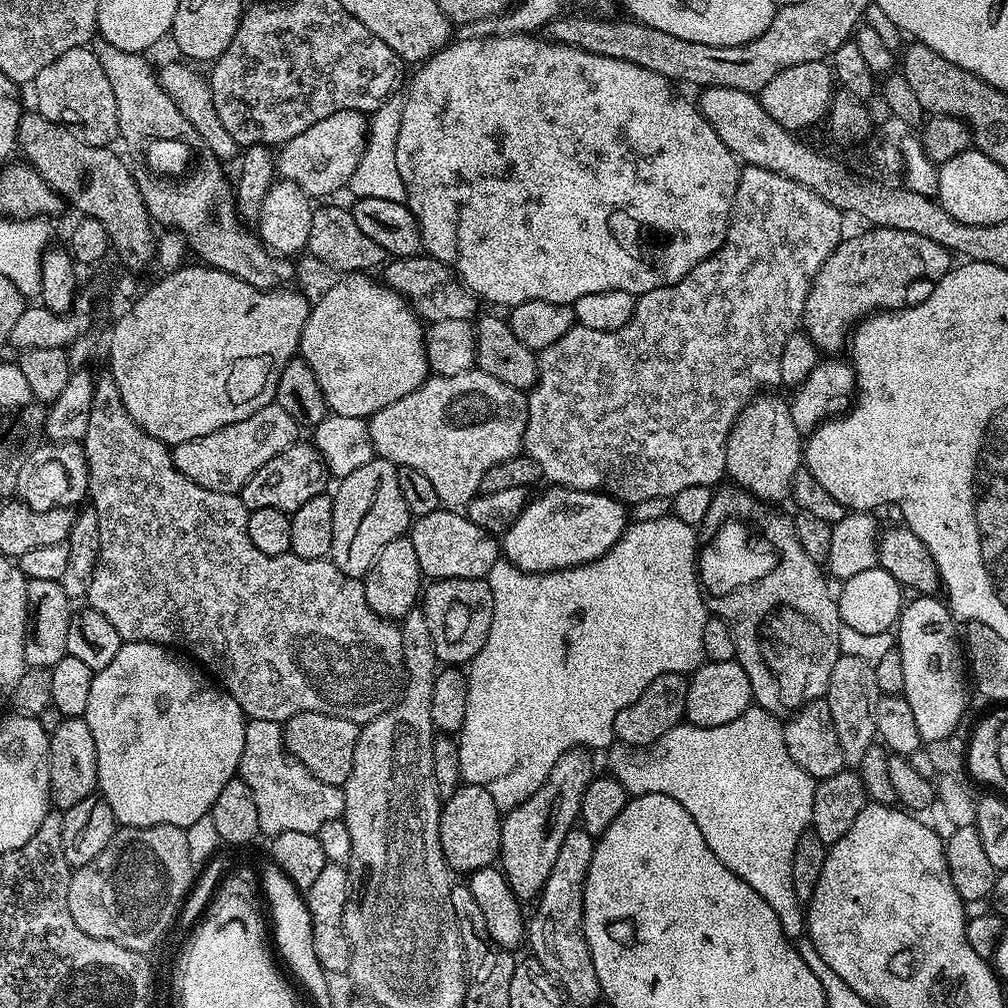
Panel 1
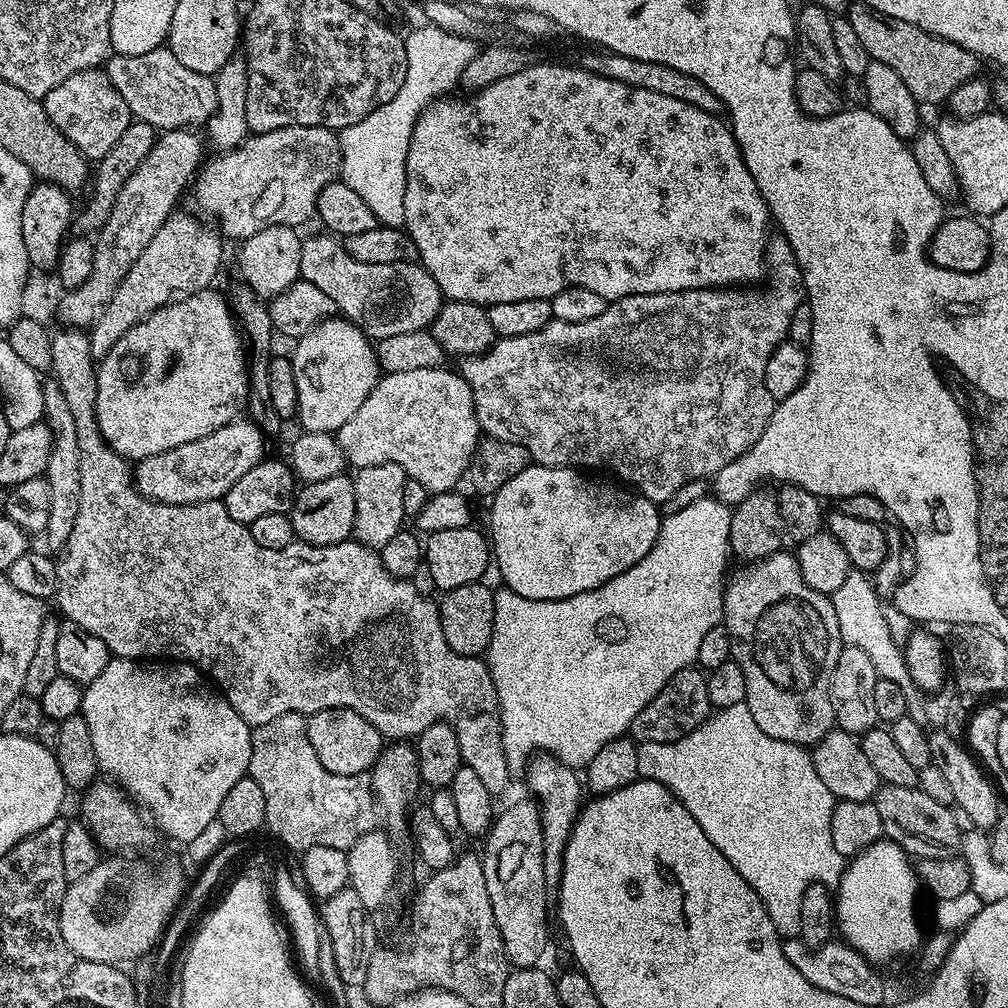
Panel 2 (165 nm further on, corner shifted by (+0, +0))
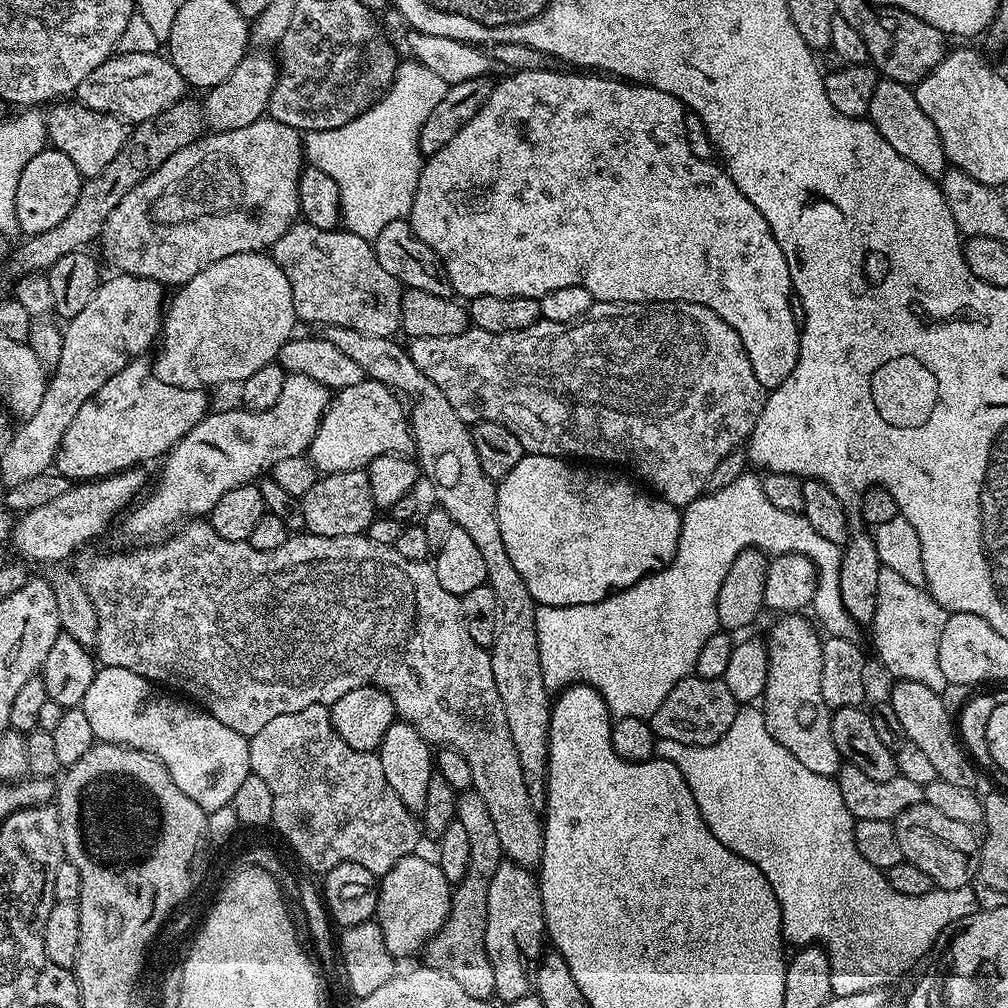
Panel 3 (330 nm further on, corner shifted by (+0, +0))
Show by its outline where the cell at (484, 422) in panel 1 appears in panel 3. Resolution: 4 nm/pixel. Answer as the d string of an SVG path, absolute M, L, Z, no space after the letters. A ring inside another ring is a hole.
M365 378L354 386L339 389L331 397L306 455L317 473L327 474L364 470L374 458L408 454L413 448L412 430L401 397L382 386L382 382Z

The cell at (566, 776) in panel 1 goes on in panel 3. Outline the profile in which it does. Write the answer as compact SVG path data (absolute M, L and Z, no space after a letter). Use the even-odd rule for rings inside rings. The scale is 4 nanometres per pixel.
M501 862L498 870L494 870L494 878L490 878L490 894L486 894L486 954L490 966L494 966L497 1001L533 995L543 944L546 929L537 877L520 864Z

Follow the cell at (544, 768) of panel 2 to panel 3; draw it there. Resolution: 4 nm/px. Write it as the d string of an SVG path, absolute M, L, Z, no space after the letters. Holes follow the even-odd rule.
M327 325L322 332L323 339L329 340L337 350L342 350L342 354L346 354L346 358L351 358L362 371L365 377L369 380L377 380L382 382L382 386L391 388L393 392L401 397L409 396L412 401L407 401L406 411L408 414L408 423L412 430L412 442L414 445L414 459L420 465L420 470L423 479L428 479L428 484L432 487L432 492L436 495L435 503L439 507L446 510L446 514L450 514L453 525L455 527L466 530L466 534L478 546L478 550L482 554L482 559L486 566L486 583L494 590L494 598L498 598L498 627L494 629L494 642L491 646L490 670L494 670L494 686L498 686L498 694L502 698L502 711L506 714L506 723L510 725L510 738L514 742L514 750L518 750L518 763L522 765L522 774L526 778L526 790L530 794L530 802L533 808L540 810L544 807L544 794L546 791L546 781L548 779L548 723L550 722L550 714L552 713L552 700L550 699L550 690L544 684L544 675L542 674L542 662L538 654L538 626L536 625L536 610L537 602L530 594L530 590L526 590L526 582L522 582L522 574L518 574L518 570L514 566L514 562L510 562L510 554L506 554L506 545L502 543L502 530L498 526L498 494L497 481L491 480L486 474L486 470L482 470L482 466L478 462L478 450L474 450L474 438L472 437L472 429L462 418L458 418L458 413L454 411L454 406L450 406L450 402L446 402L446 394L442 394L442 390L438 390L438 386L434 386L434 382L430 382L430 378L426 378L426 374L422 374L422 370L418 370L418 366L414 366L412 356L408 353L407 347L402 343L399 344L399 339L390 336L375 336L374 334L358 334L358 330L350 330L346 326Z

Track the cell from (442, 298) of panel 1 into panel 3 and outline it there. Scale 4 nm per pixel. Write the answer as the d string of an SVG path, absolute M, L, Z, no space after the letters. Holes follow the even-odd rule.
M297 222L272 244L270 255L290 282L297 321L346 326L358 330L358 334L375 336L395 337L401 331L404 288L378 263L375 247L358 234L347 230L327 232Z

